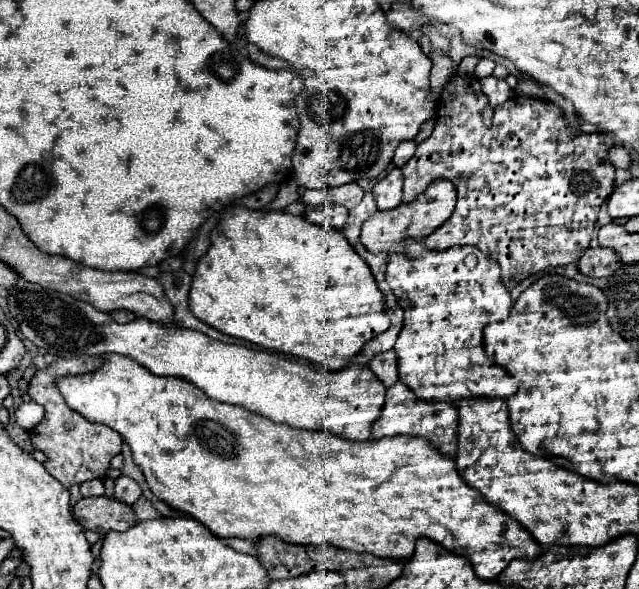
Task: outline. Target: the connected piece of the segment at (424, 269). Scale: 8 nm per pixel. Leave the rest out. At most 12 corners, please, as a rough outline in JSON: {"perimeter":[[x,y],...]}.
{"perimeter":[[406,239],[386,281],[394,351],[420,399],[516,393],[482,347],[512,307],[472,245]]}

